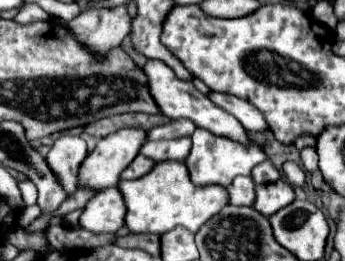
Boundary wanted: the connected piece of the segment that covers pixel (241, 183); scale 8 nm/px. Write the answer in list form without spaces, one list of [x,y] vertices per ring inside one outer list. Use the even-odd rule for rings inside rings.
[[[250,176],[234,178],[232,186],[228,186],[230,204],[234,206],[252,206],[254,202],[254,180]]]

